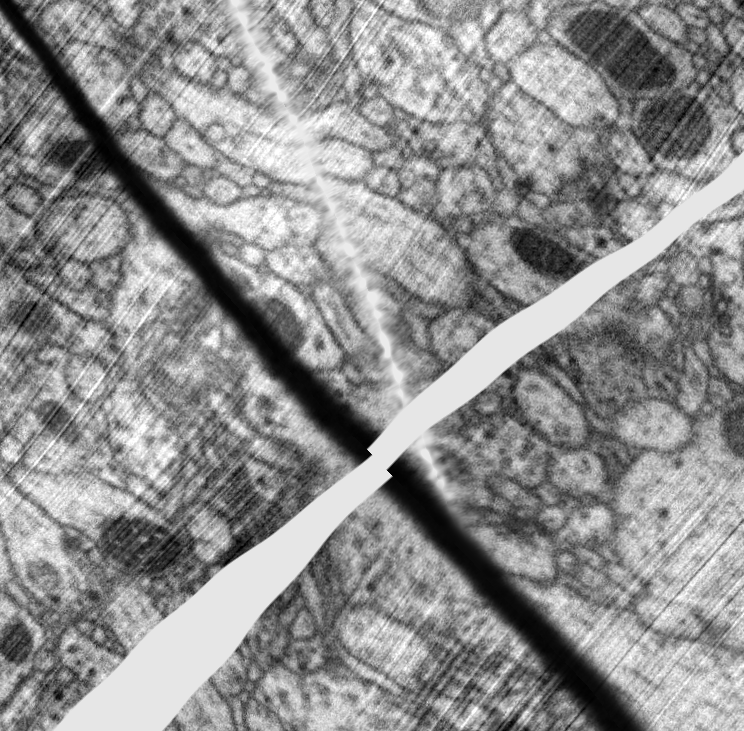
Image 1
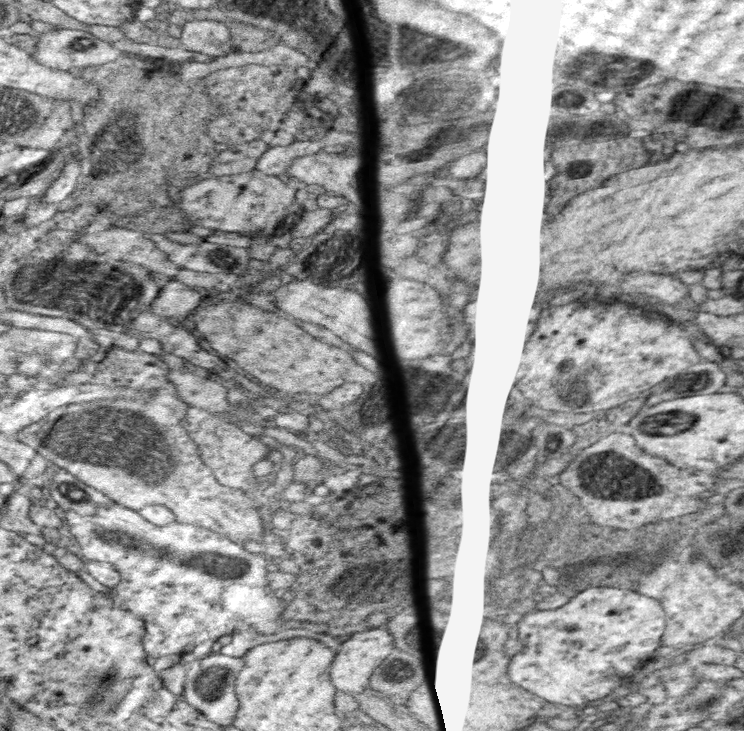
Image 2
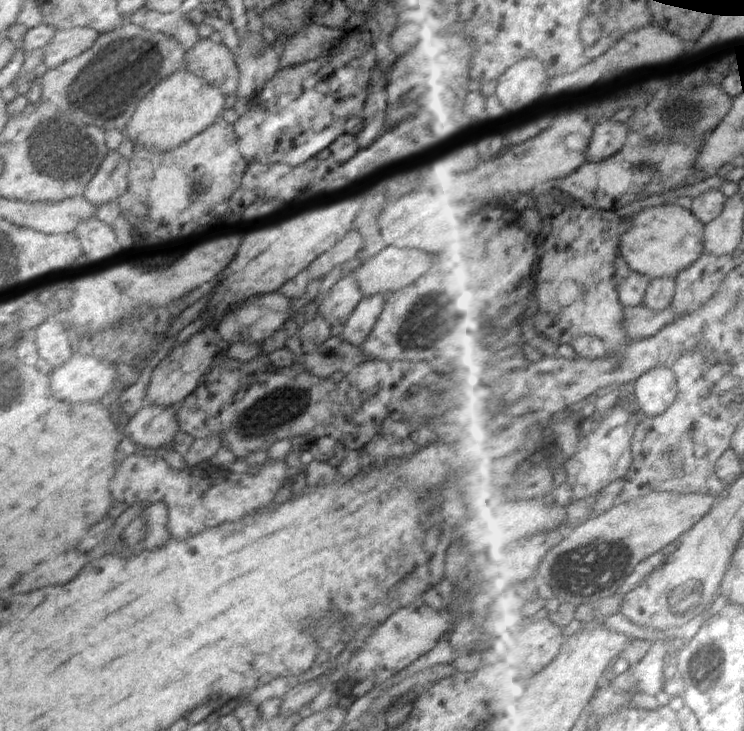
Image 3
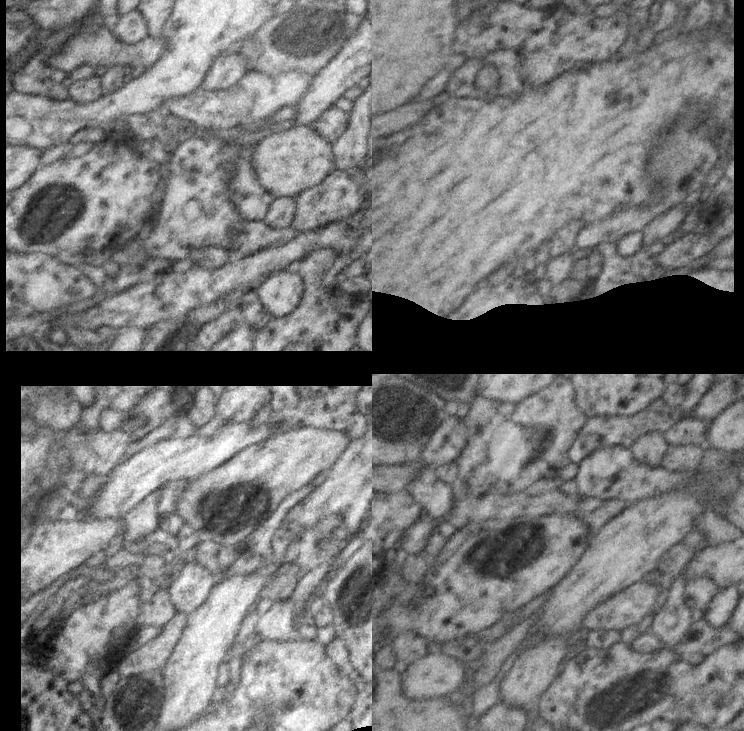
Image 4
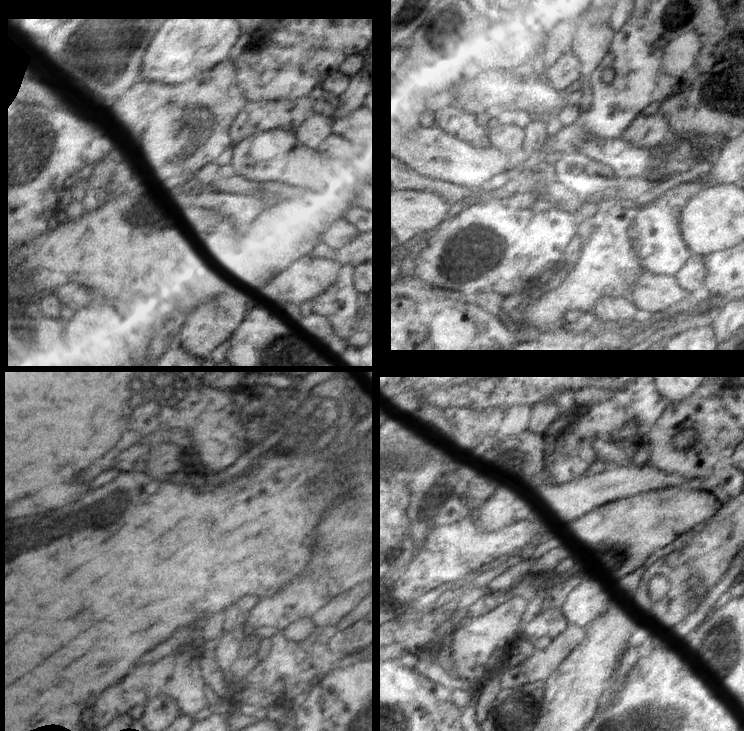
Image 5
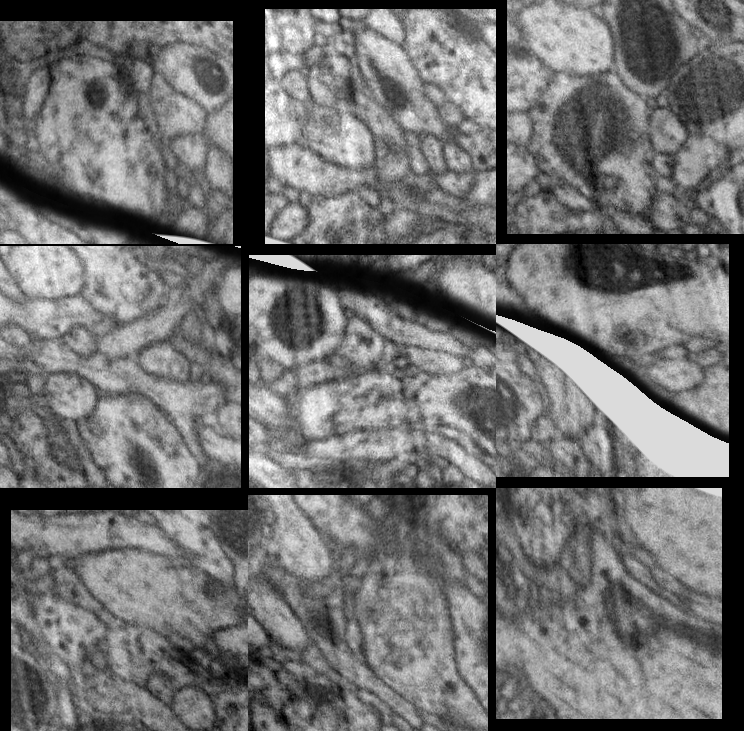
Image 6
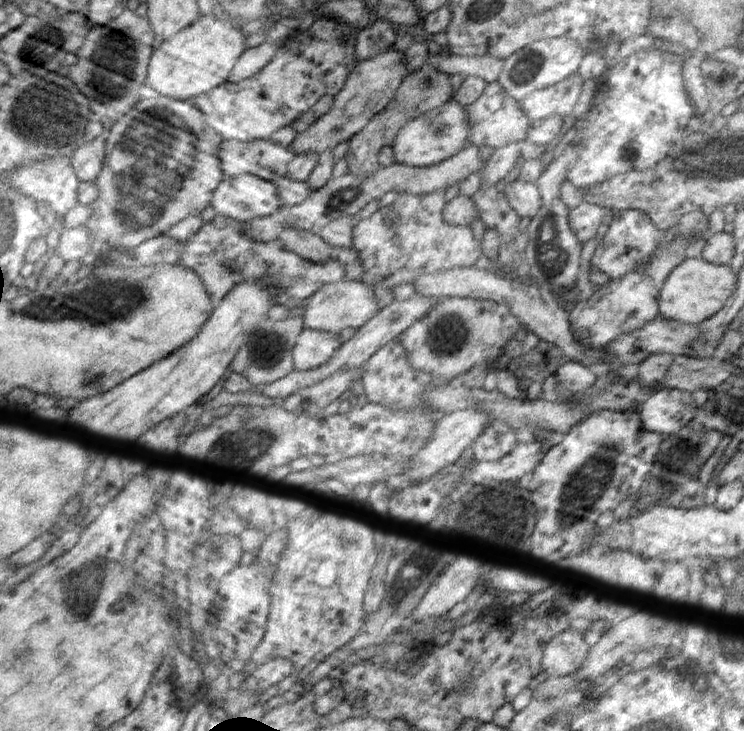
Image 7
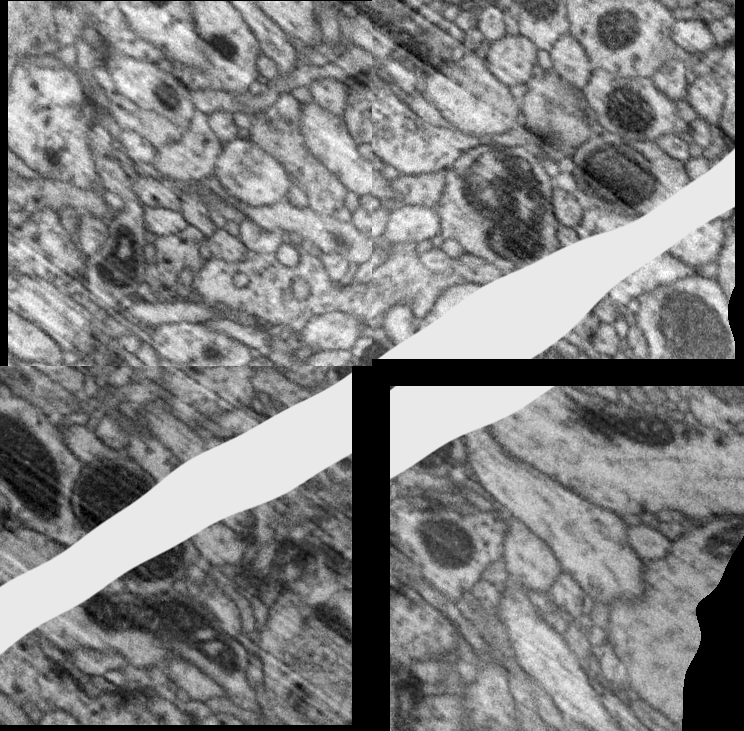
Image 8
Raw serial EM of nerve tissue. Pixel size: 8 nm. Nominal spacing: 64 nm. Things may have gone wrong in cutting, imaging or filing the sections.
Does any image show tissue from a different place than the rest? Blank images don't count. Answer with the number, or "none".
2

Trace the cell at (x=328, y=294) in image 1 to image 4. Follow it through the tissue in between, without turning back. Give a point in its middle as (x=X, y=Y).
(x=719, y=613)

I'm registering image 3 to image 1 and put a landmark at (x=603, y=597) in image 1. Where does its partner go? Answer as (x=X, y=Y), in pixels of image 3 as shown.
(x=127, y=545)

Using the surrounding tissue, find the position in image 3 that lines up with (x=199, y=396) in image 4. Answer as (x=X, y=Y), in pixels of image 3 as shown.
(x=558, y=454)

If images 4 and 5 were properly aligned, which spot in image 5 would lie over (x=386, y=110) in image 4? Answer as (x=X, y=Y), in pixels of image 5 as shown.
(x=61, y=482)

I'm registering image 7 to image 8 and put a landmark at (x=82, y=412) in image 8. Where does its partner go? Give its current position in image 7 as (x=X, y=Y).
(x=536, y=424)

